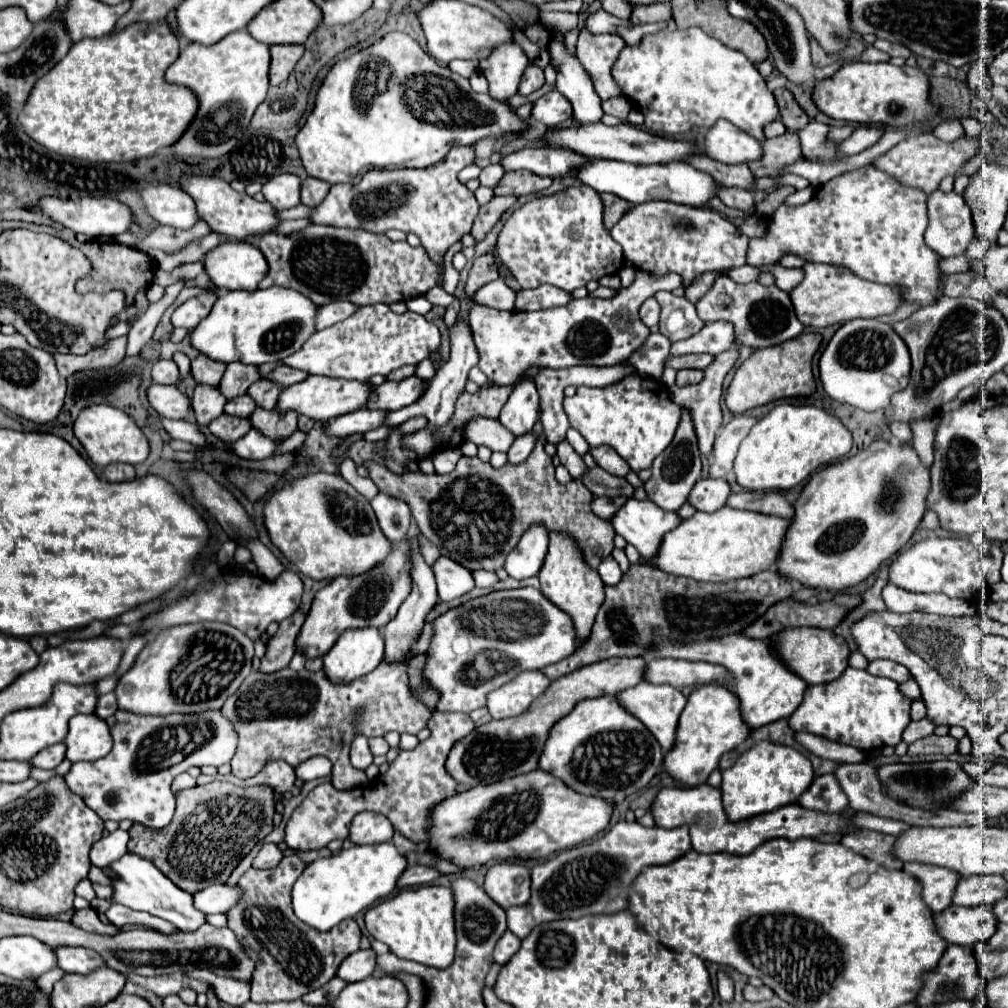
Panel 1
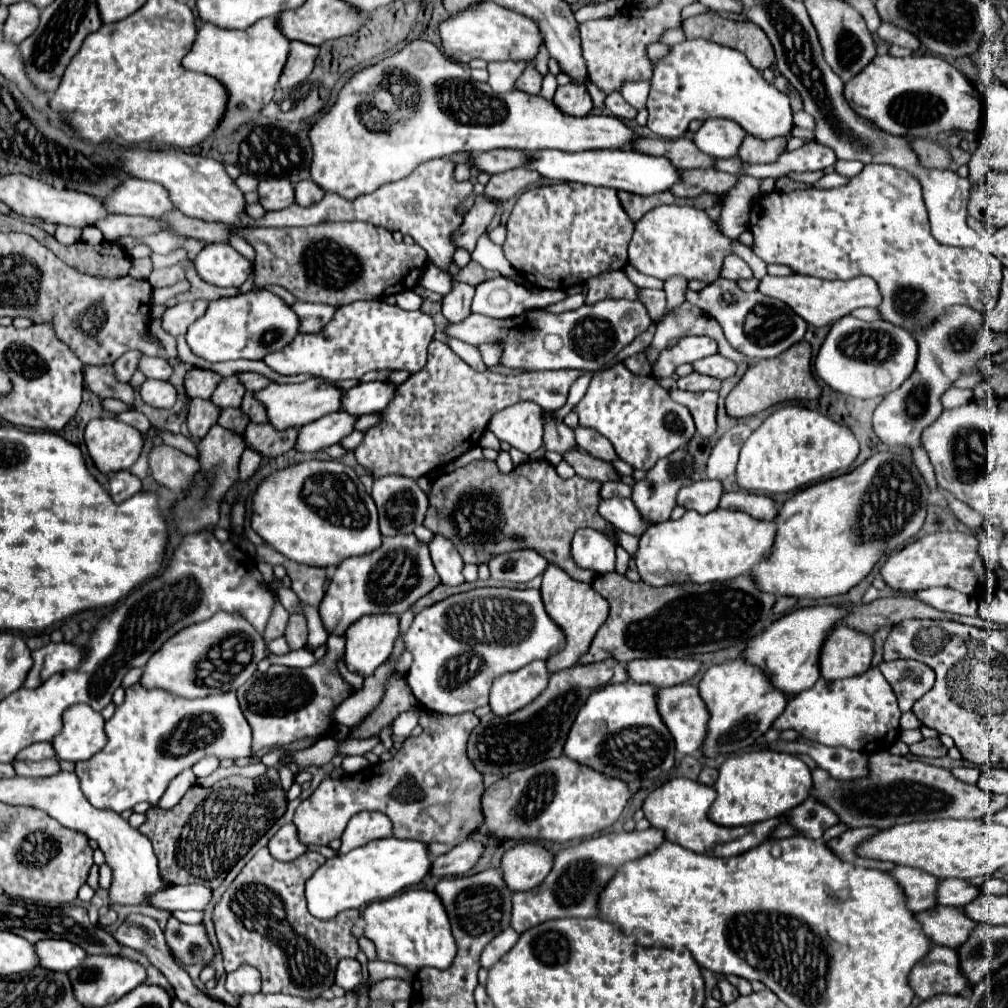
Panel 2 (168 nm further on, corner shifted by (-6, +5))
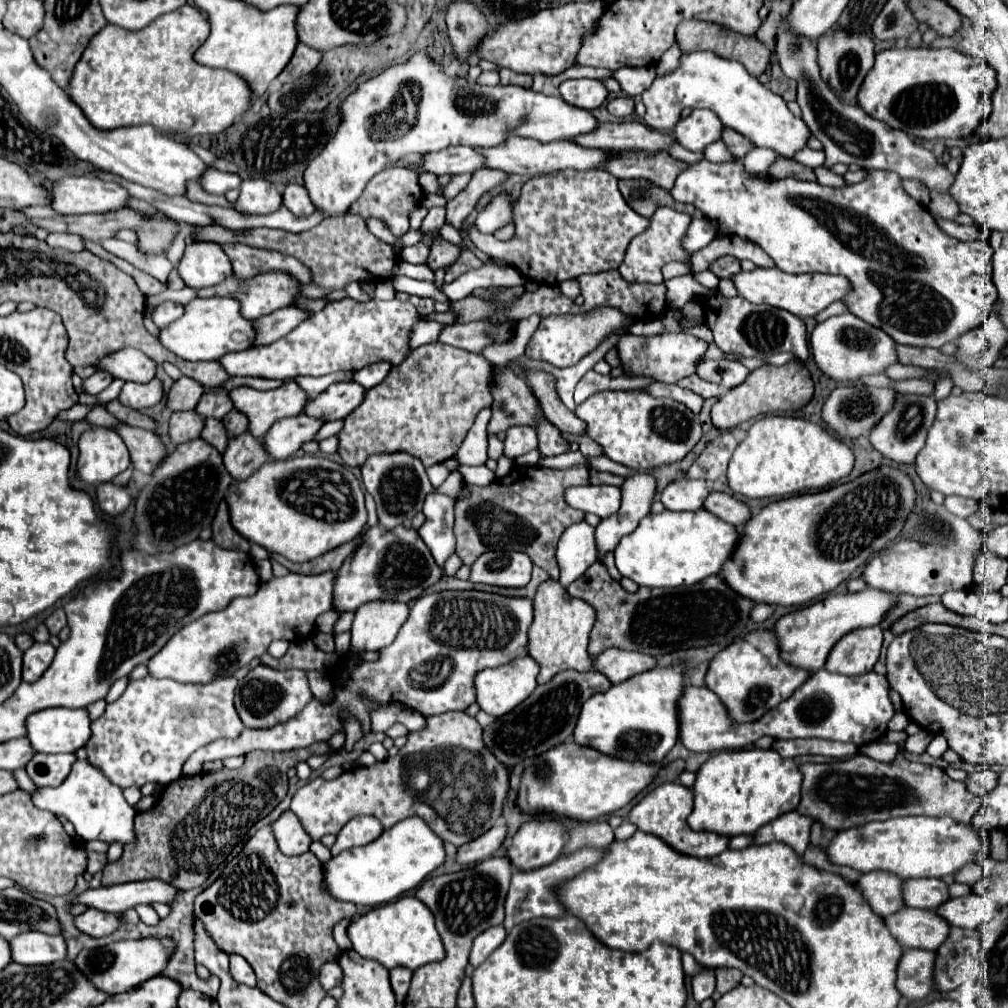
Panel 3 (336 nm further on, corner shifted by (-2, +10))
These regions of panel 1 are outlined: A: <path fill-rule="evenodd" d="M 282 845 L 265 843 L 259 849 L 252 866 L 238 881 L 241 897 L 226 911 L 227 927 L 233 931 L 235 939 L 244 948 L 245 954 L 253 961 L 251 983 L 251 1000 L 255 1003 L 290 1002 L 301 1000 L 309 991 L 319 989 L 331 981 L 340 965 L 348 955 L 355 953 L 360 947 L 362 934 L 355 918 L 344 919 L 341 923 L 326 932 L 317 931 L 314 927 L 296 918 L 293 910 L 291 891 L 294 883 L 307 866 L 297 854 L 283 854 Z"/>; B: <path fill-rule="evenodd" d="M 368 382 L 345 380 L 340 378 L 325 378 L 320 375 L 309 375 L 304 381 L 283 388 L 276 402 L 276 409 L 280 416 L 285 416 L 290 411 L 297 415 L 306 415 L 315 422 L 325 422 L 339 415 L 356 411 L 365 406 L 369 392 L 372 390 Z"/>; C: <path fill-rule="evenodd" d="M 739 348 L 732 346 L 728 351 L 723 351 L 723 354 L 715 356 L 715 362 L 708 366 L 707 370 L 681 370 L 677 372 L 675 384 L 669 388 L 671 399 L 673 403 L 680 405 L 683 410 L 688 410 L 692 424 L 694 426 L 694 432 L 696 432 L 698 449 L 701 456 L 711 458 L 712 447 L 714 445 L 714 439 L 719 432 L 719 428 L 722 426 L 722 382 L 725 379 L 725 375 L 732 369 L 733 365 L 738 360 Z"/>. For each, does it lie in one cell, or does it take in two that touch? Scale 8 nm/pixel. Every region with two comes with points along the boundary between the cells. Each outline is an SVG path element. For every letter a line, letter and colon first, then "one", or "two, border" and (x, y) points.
A: two, border (284, 855), (274, 866), (269, 868), (252, 866)
B: one
C: two, border (703, 372), (703, 378), (695, 384), (684, 384), (682, 386), (674, 384)

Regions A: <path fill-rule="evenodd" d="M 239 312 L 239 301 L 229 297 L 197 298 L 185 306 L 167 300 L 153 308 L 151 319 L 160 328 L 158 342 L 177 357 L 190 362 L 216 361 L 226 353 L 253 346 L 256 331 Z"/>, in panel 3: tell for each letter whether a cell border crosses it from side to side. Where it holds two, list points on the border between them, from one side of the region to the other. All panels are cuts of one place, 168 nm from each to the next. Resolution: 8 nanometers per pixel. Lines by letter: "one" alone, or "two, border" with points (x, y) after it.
A: two, border (184, 306), (183, 312), (177, 319), (160, 328)

